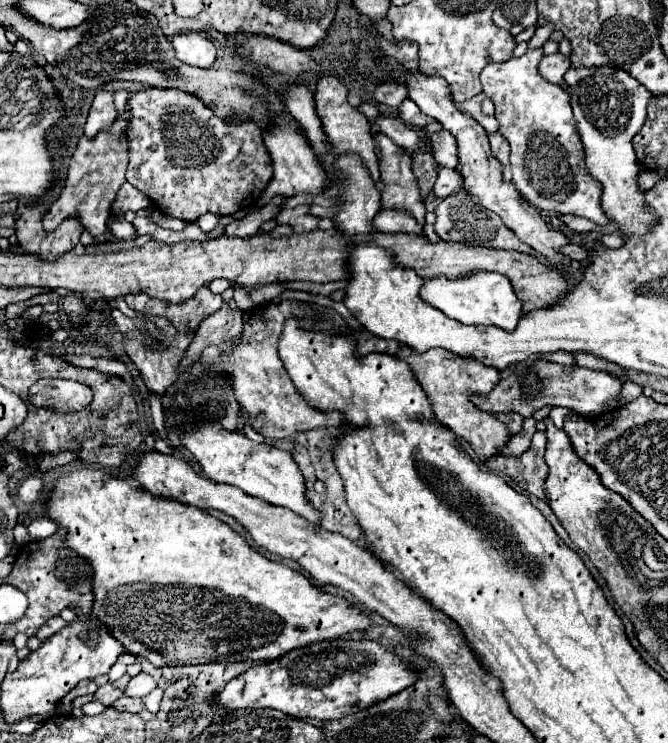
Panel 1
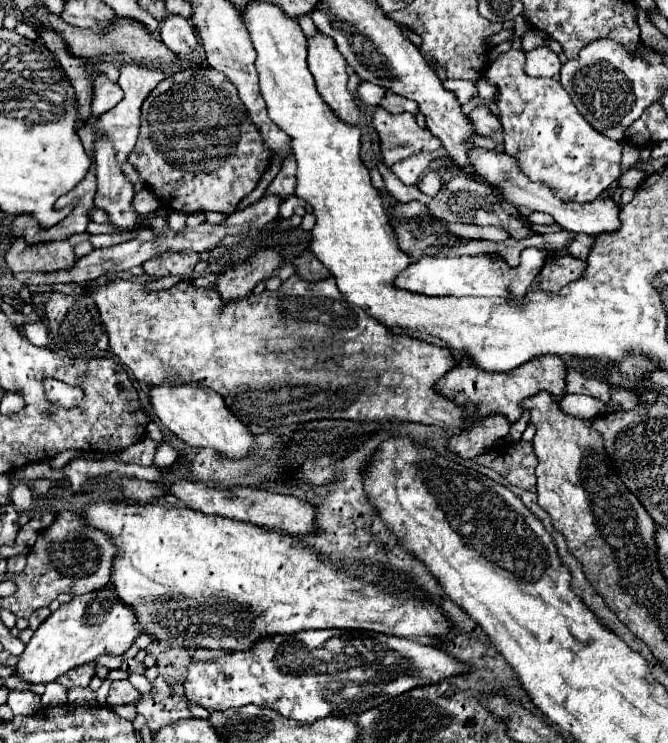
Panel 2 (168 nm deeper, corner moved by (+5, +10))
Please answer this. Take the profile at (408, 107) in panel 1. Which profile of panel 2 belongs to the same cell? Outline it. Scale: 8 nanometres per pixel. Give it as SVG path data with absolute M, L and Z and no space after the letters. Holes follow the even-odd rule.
M385 92L381 104L387 112L411 112L411 114L417 114L417 104L413 100L407 100L399 94L393 94L393 92Z

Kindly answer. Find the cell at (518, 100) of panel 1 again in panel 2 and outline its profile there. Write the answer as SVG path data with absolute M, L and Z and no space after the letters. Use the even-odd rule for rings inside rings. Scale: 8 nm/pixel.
M511 50L511 52L505 52L497 58L495 64L489 66L489 70L485 72L485 78L497 88L497 96L495 96L495 104L499 108L499 120L503 124L503 134L505 134L505 152L511 154L513 158L517 158L521 162L521 168L525 170L525 174L529 174L529 178L537 180L537 182L547 182L549 188L553 188L553 192L563 198L563 200L579 200L579 202L591 202L593 198L597 198L611 182L615 182L619 176L621 176L621 144L599 134L575 108L571 96L565 92L565 88L555 80L555 78L529 78L525 72L523 72L523 50Z

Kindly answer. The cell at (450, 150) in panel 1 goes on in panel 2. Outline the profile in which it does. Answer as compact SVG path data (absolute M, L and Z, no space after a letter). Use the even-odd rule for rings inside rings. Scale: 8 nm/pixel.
M377 106L373 114L373 128L379 136L383 164L391 168L399 160L415 152L431 152L441 148L441 140L427 128L419 128L415 116L409 112L391 114Z

